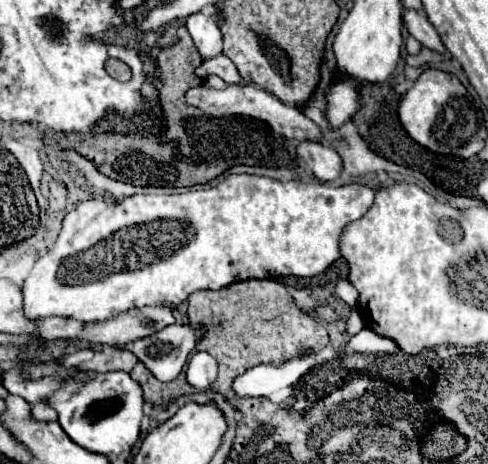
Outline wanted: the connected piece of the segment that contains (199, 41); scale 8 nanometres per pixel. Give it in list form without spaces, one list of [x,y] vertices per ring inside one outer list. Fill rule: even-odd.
[[[202,12],[190,14],[186,18],[186,28],[202,58],[214,58],[222,52],[222,34],[218,24],[210,16]]]

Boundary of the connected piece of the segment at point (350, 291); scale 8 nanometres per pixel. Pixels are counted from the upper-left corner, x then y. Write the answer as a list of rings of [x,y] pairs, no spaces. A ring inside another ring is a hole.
[[[338,280],[338,284],[336,284],[336,294],[338,294],[338,296],[340,296],[348,306],[356,308],[358,292],[356,292],[356,288],[354,288],[348,280]]]

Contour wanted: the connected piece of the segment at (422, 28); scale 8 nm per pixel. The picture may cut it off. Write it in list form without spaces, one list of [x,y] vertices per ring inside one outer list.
[[[404,8],[402,12],[402,22],[404,22],[404,28],[426,48],[432,48],[432,50],[438,50],[438,52],[444,52],[444,46],[442,46],[442,40],[438,36],[438,32],[434,30],[434,26],[428,22],[428,18],[418,12],[418,10],[412,10],[412,8]]]

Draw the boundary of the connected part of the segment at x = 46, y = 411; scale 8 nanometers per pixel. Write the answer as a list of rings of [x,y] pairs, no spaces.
[[[36,404],[34,410],[32,410],[32,416],[34,416],[36,420],[42,420],[42,422],[56,420],[56,412],[54,412],[48,404]]]

